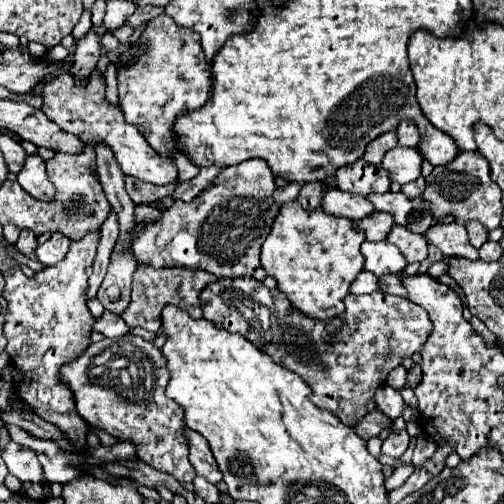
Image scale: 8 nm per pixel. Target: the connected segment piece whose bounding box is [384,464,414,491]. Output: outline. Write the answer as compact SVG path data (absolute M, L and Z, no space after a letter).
M411 464L395 468L391 476L385 479L384 485L387 491L391 491L402 486L413 471L414 466Z

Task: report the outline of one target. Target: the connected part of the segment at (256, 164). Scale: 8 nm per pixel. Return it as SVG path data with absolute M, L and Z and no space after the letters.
M250 159L236 167L226 167L218 173L208 189L204 189L194 201L174 201L172 207L162 211L158 221L150 221L138 237L134 239L134 255L138 265L150 267L186 267L186 269L204 269L216 277L250 277L260 267L260 247L270 233L270 225L278 213L278 205L272 199L276 185L270 167L264 161Z

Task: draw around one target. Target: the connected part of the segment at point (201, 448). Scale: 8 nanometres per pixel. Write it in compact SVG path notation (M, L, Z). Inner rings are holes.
M186 429L186 437L190 437L190 463L194 465L196 475L202 475L204 479L208 479L214 485L220 483L222 473L220 473L212 453L210 453L208 441L202 435L198 435L198 433L190 431L190 429Z

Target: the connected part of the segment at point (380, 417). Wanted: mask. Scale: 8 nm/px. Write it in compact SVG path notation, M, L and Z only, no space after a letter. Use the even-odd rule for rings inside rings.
M374 411L374 413L368 413L366 417L362 417L356 425L354 425L354 431L356 431L356 435L358 437L362 437L362 439L370 439L370 437L376 437L376 435L380 435L380 431L384 429L384 427L388 427L388 425L392 425L392 419L388 419L384 413L380 413L380 411Z

